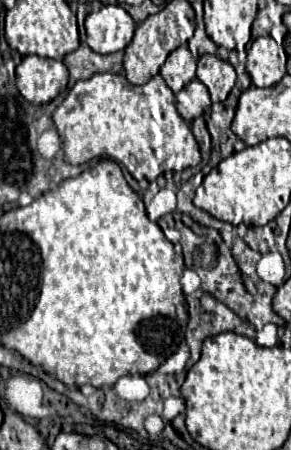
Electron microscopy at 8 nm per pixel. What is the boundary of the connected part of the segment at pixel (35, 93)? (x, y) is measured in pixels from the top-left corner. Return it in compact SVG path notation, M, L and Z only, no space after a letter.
M28 55L16 67L18 91L30 103L50 103L68 85L68 69L62 61Z

